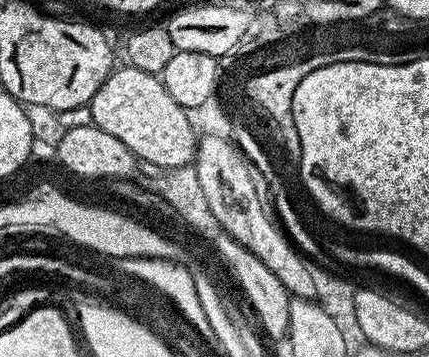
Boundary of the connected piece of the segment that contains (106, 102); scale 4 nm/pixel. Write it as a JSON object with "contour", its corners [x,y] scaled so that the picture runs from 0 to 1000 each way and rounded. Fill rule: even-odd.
{"contour":[[[298,179],[284,188],[284,196],[282,188],[266,193],[231,258],[221,258],[212,289],[214,350],[240,370],[259,370],[268,392],[287,392],[331,457],[378,465],[385,482],[438,468],[459,431],[464,375],[431,322],[431,300],[399,280],[399,258],[389,258],[368,210]]]}

